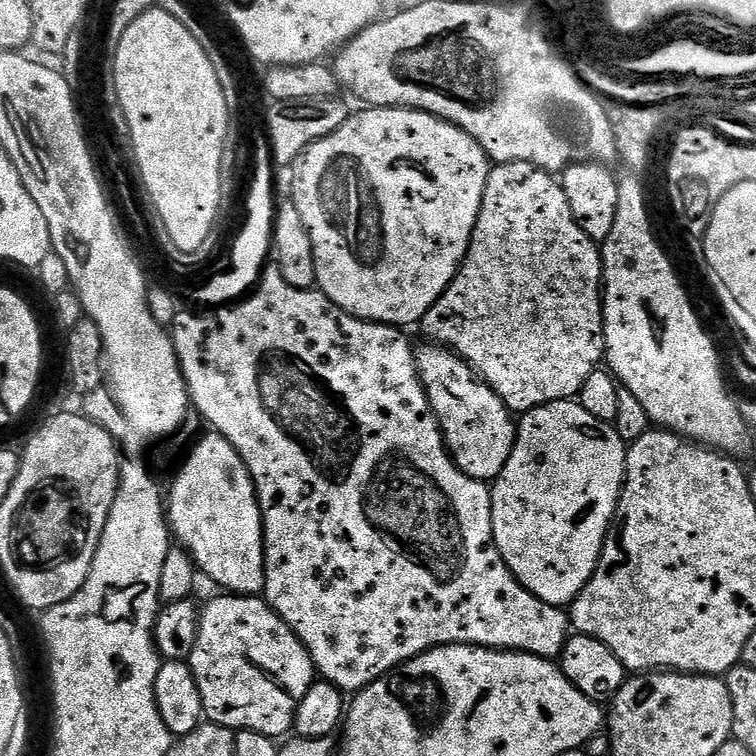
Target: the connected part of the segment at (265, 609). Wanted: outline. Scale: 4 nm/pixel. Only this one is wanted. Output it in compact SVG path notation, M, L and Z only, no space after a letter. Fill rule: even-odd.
M220 594L204 608L201 607L188 665L194 674L207 721L209 719L222 728L232 728L236 732L245 730L277 739L284 732L291 731L291 717L254 704L254 684L248 680L247 658L256 667L262 667L270 675L280 678L294 700L304 697L316 682L316 665L304 643L265 603L263 597L244 595Z

